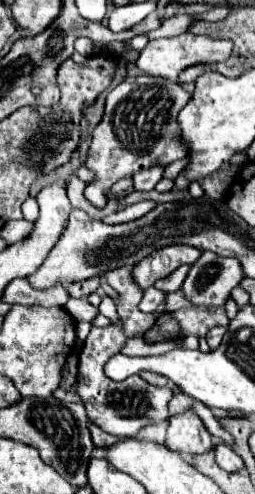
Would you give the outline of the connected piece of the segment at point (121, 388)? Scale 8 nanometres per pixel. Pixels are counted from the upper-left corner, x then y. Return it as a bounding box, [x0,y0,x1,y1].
[79,320,173,438]

